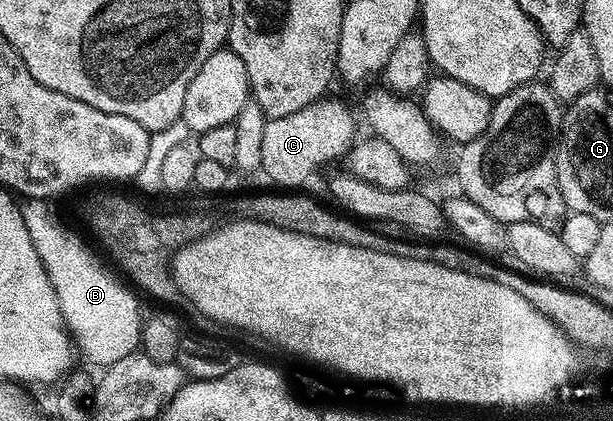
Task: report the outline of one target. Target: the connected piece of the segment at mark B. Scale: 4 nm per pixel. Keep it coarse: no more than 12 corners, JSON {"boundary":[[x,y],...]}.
{"boundary":[[47,200],[18,205],[74,347],[140,347],[140,297]]}

